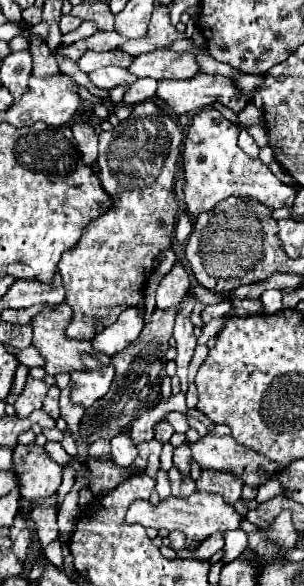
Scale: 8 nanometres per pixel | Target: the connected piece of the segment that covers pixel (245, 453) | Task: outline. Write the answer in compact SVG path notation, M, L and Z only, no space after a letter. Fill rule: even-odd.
M206 435L196 443L188 443L188 447L192 451L192 459L200 465L200 469L226 469L236 477L242 477L246 485L254 487L266 481L266 477L258 473L260 467L264 467L268 473L278 471L280 467L264 455L246 449L244 445L238 445L232 437Z

